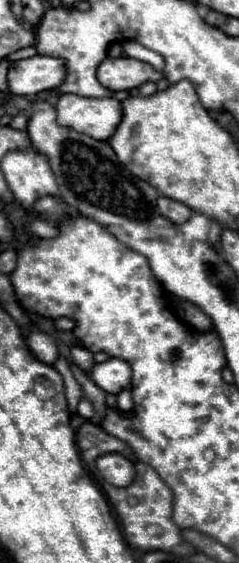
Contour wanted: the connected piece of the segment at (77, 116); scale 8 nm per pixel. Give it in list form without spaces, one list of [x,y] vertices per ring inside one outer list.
[[[62,94],[56,104],[58,124],[78,130],[80,134],[110,140],[122,122],[122,104],[116,98],[84,98]]]

